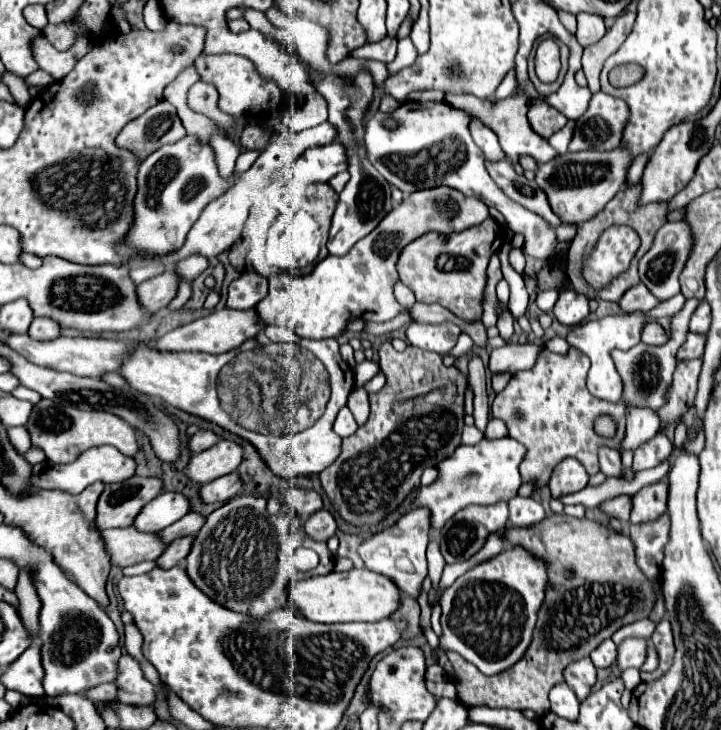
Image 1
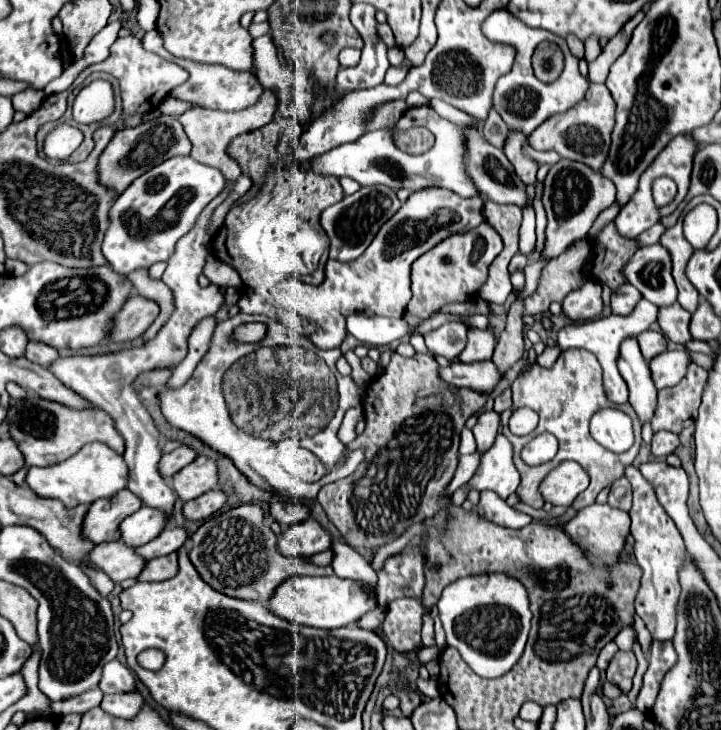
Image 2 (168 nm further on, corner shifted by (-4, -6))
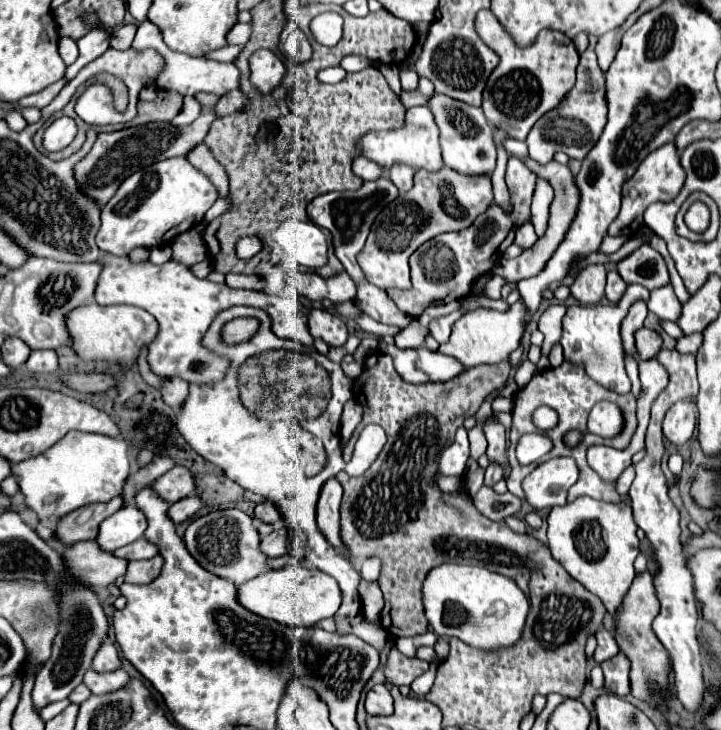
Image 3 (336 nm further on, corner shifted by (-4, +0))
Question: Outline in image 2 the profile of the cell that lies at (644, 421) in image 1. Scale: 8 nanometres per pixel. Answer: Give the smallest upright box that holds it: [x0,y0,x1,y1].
[618,338,656,422]

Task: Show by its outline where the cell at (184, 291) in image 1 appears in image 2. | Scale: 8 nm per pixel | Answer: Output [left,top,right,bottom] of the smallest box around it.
[128,270,172,342]

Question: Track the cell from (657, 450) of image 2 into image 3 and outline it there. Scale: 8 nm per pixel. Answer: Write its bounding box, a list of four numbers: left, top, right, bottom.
[664,402,696,444]

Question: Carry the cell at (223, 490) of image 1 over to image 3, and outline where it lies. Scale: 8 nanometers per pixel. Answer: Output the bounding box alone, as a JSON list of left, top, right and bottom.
[168,496,206,524]

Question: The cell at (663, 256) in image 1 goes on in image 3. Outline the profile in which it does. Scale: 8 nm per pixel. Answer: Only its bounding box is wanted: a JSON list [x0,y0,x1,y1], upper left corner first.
[616,242,670,290]

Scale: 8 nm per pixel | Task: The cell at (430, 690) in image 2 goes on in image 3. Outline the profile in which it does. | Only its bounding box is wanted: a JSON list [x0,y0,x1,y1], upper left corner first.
[384,648,430,686]

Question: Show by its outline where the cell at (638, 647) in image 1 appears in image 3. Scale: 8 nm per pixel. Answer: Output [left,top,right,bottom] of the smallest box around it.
[600,652,630,696]

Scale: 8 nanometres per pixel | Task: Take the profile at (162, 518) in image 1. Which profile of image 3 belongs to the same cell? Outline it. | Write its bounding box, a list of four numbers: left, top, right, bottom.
[96,504,148,552]

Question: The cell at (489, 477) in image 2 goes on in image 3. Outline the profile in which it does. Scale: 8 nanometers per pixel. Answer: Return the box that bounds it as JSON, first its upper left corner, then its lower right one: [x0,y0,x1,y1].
[486,422,510,478]

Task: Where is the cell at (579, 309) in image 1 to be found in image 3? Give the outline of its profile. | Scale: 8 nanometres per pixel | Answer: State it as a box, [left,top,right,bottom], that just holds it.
[570,264,606,304]

